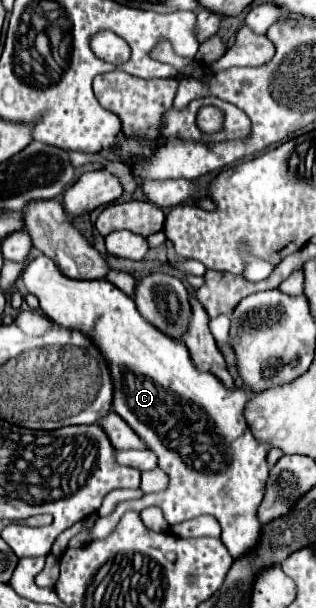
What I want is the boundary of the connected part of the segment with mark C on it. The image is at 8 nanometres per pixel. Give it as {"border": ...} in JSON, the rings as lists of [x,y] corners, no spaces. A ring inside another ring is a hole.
{"border":[[[38,255],[24,269],[22,283],[30,293],[34,293],[40,299],[40,309],[50,319],[54,319],[64,327],[80,329],[94,339],[94,343],[110,363],[112,381],[114,381],[112,409],[146,441],[148,449],[152,449],[158,455],[158,467],[168,475],[168,489],[160,493],[144,495],[142,499],[136,501],[118,503],[110,515],[100,517],[96,521],[92,529],[92,537],[104,539],[106,535],[110,535],[126,511],[140,513],[142,509],[156,505],[164,511],[164,517],[170,525],[182,523],[198,515],[216,517],[221,527],[220,538],[234,559],[252,550],[261,534],[262,525],[258,521],[258,505],[264,497],[264,485],[268,481],[270,467],[266,463],[268,445],[258,443],[254,439],[244,419],[242,409],[244,403],[248,401],[248,391],[244,389],[230,391],[214,375],[196,371],[196,367],[190,361],[190,353],[186,345],[170,339],[168,335],[152,327],[148,321],[144,321],[144,317],[138,313],[134,305],[134,299],[122,293],[116,285],[108,283],[106,279],[96,279],[96,281],[70,279],[60,273],[60,269],[52,259],[48,259],[46,255]]]}

